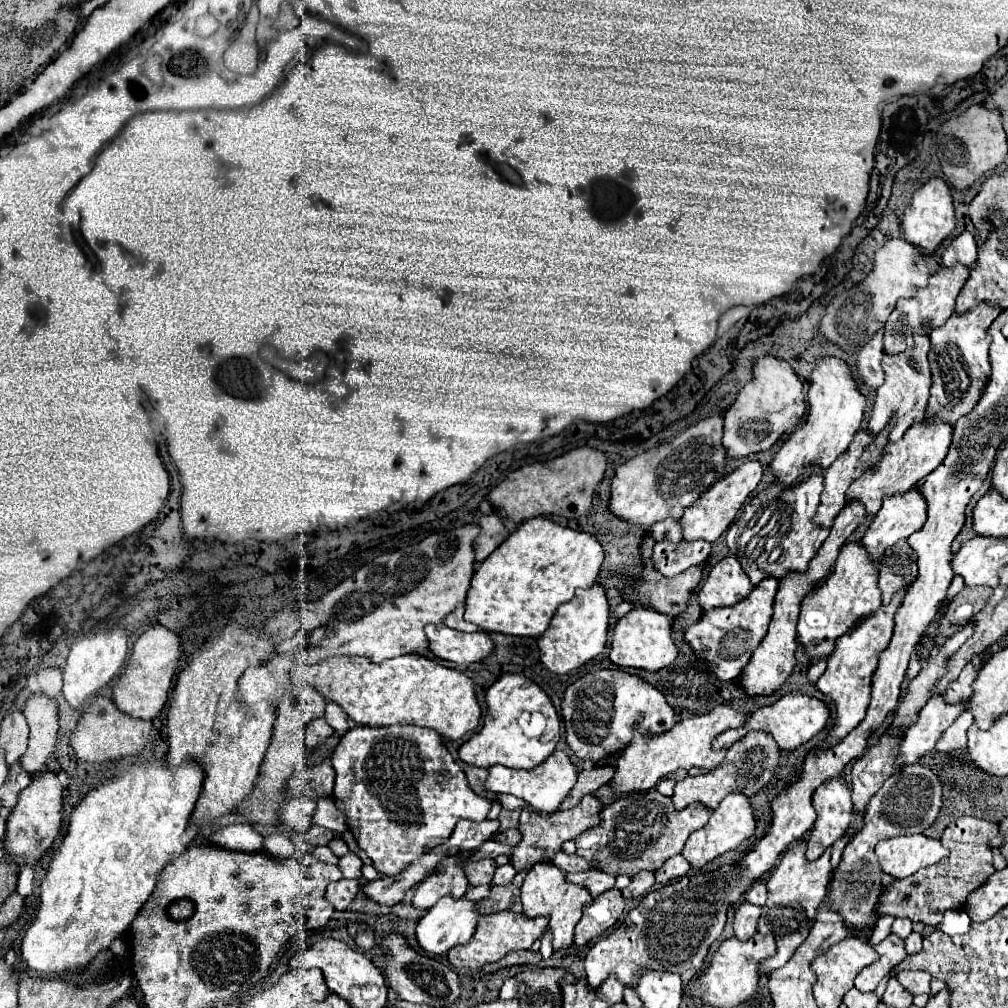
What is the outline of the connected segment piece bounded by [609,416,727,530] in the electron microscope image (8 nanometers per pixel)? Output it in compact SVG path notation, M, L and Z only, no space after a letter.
M711 416L689 426L673 442L651 448L621 464L611 482L609 512L641 530L649 530L665 518L681 518L683 510L723 476L727 454L721 436L723 418Z

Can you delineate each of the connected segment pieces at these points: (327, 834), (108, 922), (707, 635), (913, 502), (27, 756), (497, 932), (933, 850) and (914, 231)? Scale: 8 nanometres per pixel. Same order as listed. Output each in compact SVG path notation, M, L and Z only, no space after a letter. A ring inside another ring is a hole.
M313 826L307 834L303 834L303 840L311 846L327 846L335 838L335 832L323 828L323 826Z
M163 760L135 766L125 774L103 782L75 806L69 832L41 882L41 906L37 918L23 936L21 960L31 970L59 974L85 968L97 952L109 948L115 938L127 932L145 900L151 896L157 874L173 856L181 854L191 844L187 826L201 786L203 770L199 770L195 762L183 762L179 770L171 770Z
M767 578L739 604L727 610L709 610L685 630L685 640L693 648L693 652L711 664L711 672L719 680L735 680L743 666L749 662L753 650L759 646L763 636L767 634L767 626L773 614L773 598L777 592L777 580Z
M911 490L903 496L891 496L883 500L879 514L867 528L861 544L869 552L869 558L877 562L895 542L919 532L925 520L927 504L917 490Z
M43 692L29 696L27 706L23 710L29 724L29 746L21 758L21 766L25 772L35 774L43 770L49 754L55 750L57 732L59 732L59 714L57 702Z
M513 912L491 914L483 920L479 920L471 942L467 942L463 946L455 946L455 950L451 950L447 954L447 958L449 958L451 966L455 966L455 968L475 970L485 964L499 962L505 954L509 954L513 950L529 950L531 944L541 938L545 928L547 928L547 918L527 918L523 914L513 914Z
M923 834L897 836L875 846L879 868L893 878L907 878L917 870L943 860L949 850L935 838Z
M931 178L927 184L923 184L909 208L903 214L903 238L921 250L923 256L935 256L937 248L943 244L943 240L955 230L955 214L953 214L953 198L949 186L941 178Z

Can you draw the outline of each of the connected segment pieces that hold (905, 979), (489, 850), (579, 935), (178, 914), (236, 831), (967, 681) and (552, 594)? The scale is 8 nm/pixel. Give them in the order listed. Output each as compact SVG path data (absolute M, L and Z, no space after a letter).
M903 970L897 974L897 980L907 986L907 990L911 990L913 996L917 994L929 994L929 982L931 982L931 974L929 972L921 972L921 970Z
M493 839L483 843L477 852L471 856L472 859L492 858L495 859L500 854L511 855L513 847L501 844Z
M583 914L581 922L575 928L575 944L577 946L585 946L593 938L599 938L605 930L607 930L605 924L597 924L589 914Z
M177 900L177 902L171 902L171 904L169 904L167 912L169 912L169 916L171 916L173 920L187 920L187 918L193 916L195 906L193 906L189 900Z
M231 824L217 830L213 844L237 850L237 852L261 852L263 850L263 836L253 828L253 824Z
M967 664L959 676L959 680L951 682L951 686L947 688L947 692L943 694L943 698L947 698L947 702L959 702L959 700L967 700L971 696L971 684L977 678L977 668L973 664Z
M547 518L525 520L513 534L507 536L507 540L499 548L495 548L487 556L485 562L479 564L477 572L473 574L471 588L465 600L465 622L479 626L483 632L539 638L547 630L559 604L569 602L577 588L591 588L597 582L601 564L603 548L593 536L571 530L567 526L563 528Z

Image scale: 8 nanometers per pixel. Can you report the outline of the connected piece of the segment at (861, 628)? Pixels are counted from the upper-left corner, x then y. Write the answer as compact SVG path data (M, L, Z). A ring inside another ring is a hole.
M899 590L899 594L895 594L895 598L891 598L891 602L887 606L881 606L877 612L869 614L867 620L859 622L857 628L851 628L835 644L835 654L831 654L831 658L827 660L827 670L817 680L817 690L835 704L835 724L829 730L829 736L825 740L821 740L821 744L815 750L831 748L837 742L841 742L847 736L847 732L851 732L861 722L861 718L865 716L865 710L867 710L869 698L871 698L869 680L877 668L877 656L891 642L893 616L895 616L897 608L901 606L905 592L907 590Z

